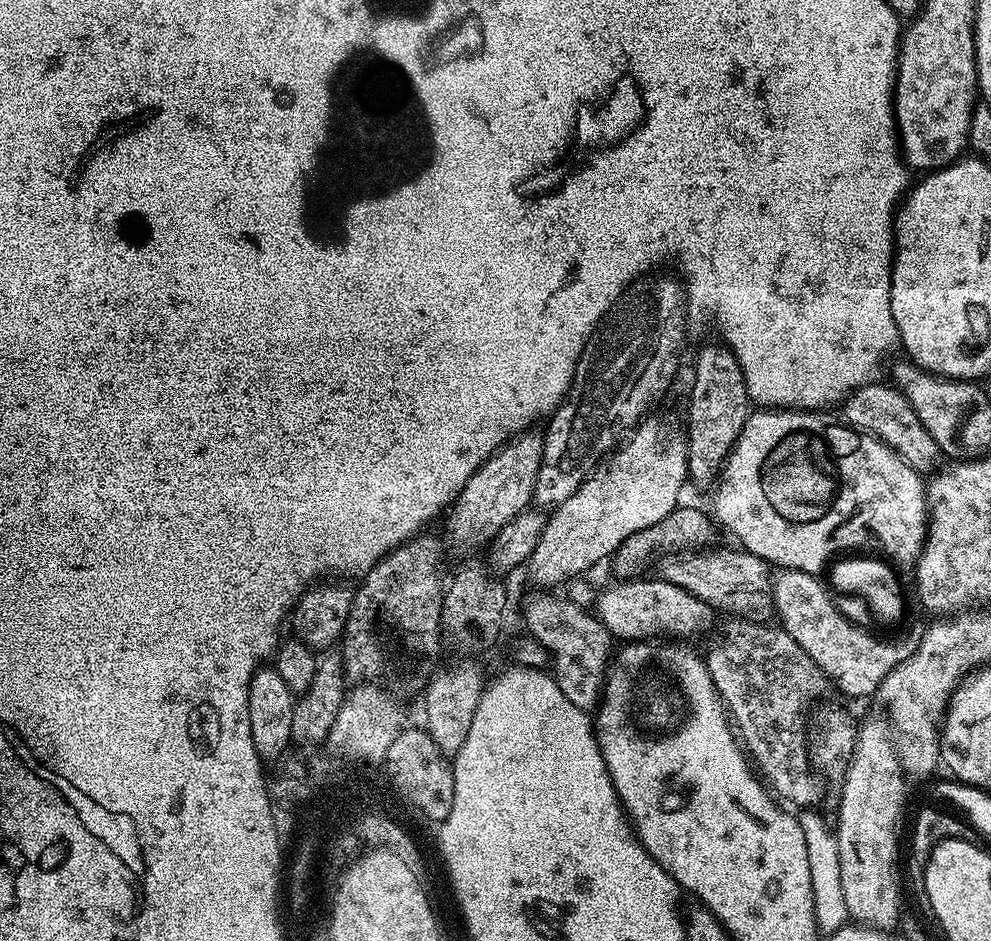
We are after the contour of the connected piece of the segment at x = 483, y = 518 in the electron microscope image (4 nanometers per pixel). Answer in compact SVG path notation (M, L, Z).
M525 430L507 440L495 454L462 486L447 509L447 539L460 548L476 548L487 545L510 522L533 503L536 495L538 466L542 466L544 437L539 431Z

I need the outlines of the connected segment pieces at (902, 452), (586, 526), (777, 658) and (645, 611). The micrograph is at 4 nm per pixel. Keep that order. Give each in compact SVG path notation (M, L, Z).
M888 382L867 384L849 392L842 401L843 423L855 432L865 432L876 440L881 440L890 450L894 450L915 472L928 474L937 467L942 453L939 446L930 438L930 432L918 422L918 414L910 406L903 392Z
M645 416L623 443L601 459L566 502L551 509L526 571L536 586L560 586L572 577L579 577L599 560L607 561L630 534L662 522L666 514L678 507L676 499L687 480L687 439L681 433L679 436L662 417Z
M728 618L721 626L720 633L713 638L708 652L706 651L706 663L716 692L724 701L731 723L763 783L785 805L796 804L797 809L815 809L818 805L816 803L824 796L826 784L820 773L812 767L812 757L809 755L808 711L811 710L812 703L819 696L826 695L828 688L830 689L828 677L804 653L802 646L798 646L798 642L794 642L794 638L786 634L784 628L772 622L758 620Z
M624 578L612 584L596 600L594 615L617 641L700 636L712 624L713 609L694 594L659 578Z

